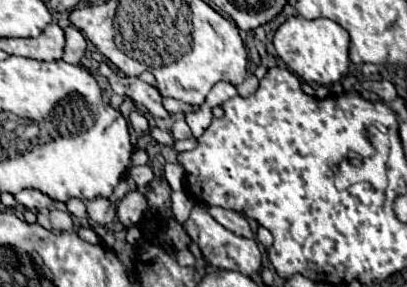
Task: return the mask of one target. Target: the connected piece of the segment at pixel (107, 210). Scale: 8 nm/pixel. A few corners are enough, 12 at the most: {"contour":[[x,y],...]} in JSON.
{"contour":[[109,199],[87,203],[87,215],[97,225],[109,227],[115,205]]}

